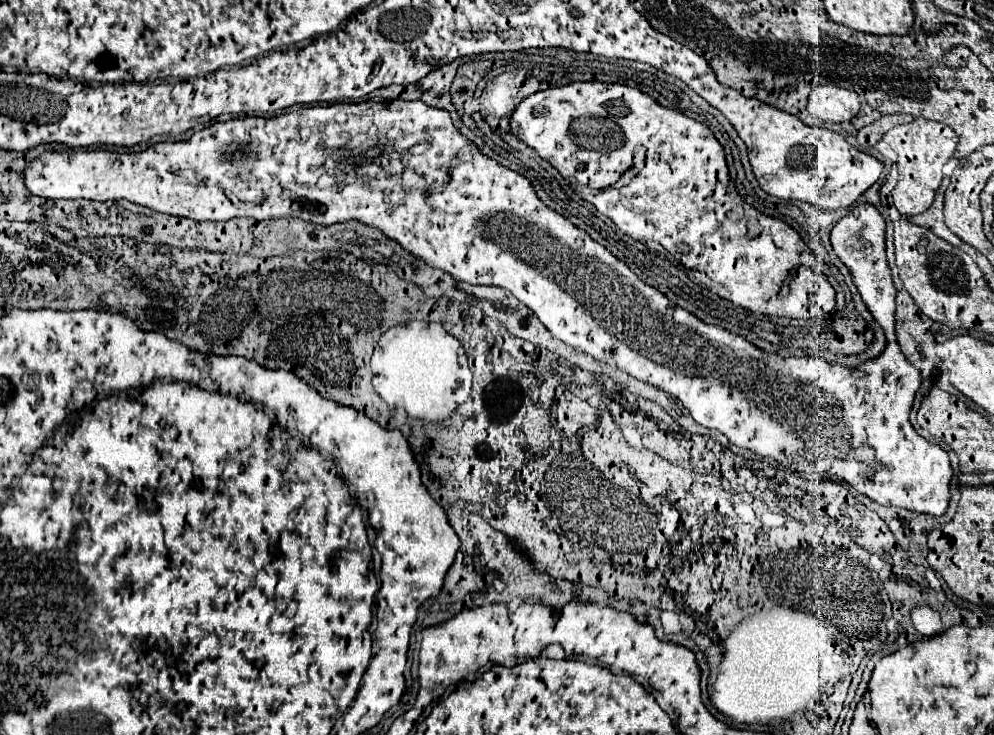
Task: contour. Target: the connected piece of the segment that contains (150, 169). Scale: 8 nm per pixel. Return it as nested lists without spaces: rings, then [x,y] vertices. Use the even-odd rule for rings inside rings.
[[[374,97],[354,105],[306,107],[272,119],[230,119],[194,133],[188,141],[156,143],[140,153],[44,153],[28,165],[24,183],[28,191],[38,197],[128,199],[154,211],[194,221],[228,221],[234,217],[266,221],[294,217],[322,227],[360,221],[376,227],[430,267],[450,273],[456,281],[494,285],[510,291],[520,303],[532,309],[556,339],[596,361],[618,367],[634,379],[670,393],[682,401],[696,423],[724,433],[736,447],[772,457],[780,465],[802,473],[836,475],[880,505],[906,507],[932,515],[942,515],[948,509],[948,487],[952,479],[948,453],[916,435],[908,421],[922,375],[906,361],[896,343],[896,289],[892,277],[886,277],[886,269],[890,269],[884,251],[886,223],[880,211],[870,203],[862,203],[842,217],[830,231],[830,241],[838,259],[850,269],[864,305],[884,329],[886,349],[860,369],[842,369],[818,357],[784,359],[764,353],[744,337],[716,325],[706,325],[678,305],[668,305],[666,295],[640,281],[634,271],[618,261],[606,247],[592,241],[586,231],[548,209],[536,197],[526,177],[484,157],[458,133],[448,111],[428,107],[422,101],[382,101]],[[342,113],[352,115],[346,125],[342,125]],[[418,147],[422,147],[422,155],[414,155]],[[408,169],[428,181],[418,183],[418,191],[414,193],[402,191],[402,175]],[[818,387],[824,391],[820,411],[828,415],[826,419],[818,419]],[[862,445],[874,449],[872,463],[858,461],[856,449]]]

